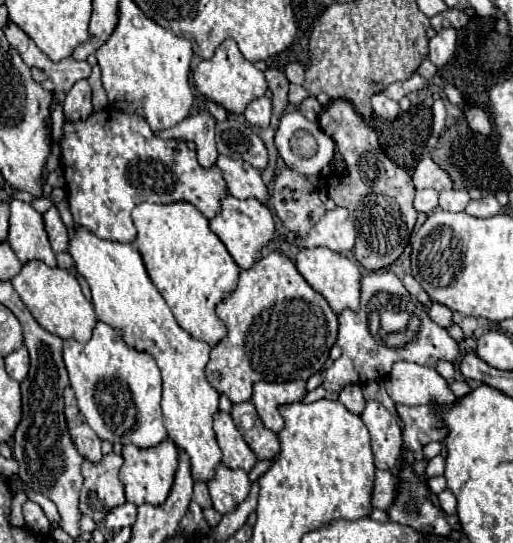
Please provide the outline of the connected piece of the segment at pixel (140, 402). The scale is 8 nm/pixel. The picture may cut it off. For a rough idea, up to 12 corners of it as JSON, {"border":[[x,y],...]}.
{"border":[[98,321],[64,341],[78,409],[102,441],[166,439],[152,355]]}

